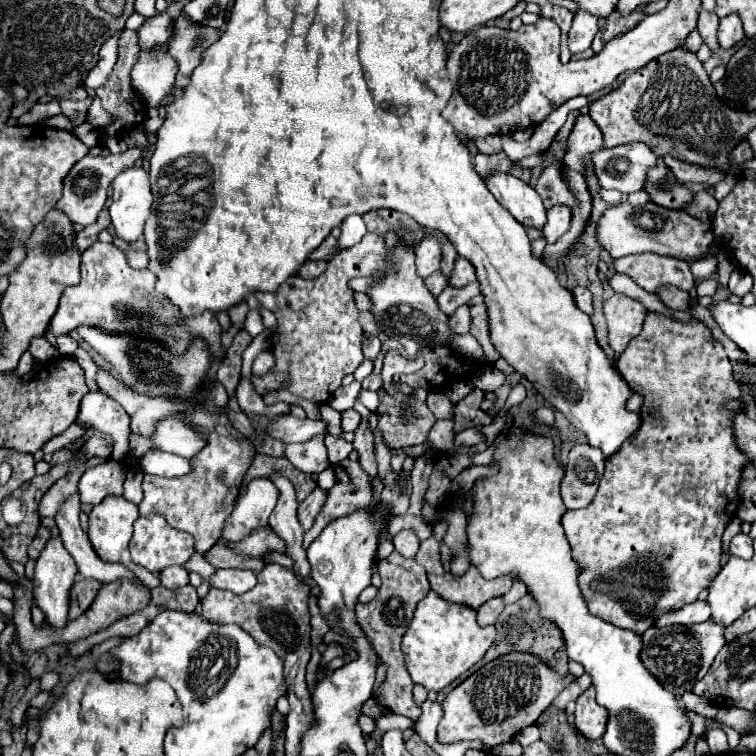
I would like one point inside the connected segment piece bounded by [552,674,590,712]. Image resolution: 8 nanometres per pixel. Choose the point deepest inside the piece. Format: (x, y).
(572, 691)

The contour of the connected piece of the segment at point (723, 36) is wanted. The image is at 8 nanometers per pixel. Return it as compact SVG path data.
M730 14L728 18L722 18L720 26L718 26L718 44L720 44L720 48L728 50L728 48L736 46L742 40L744 40L744 28L740 26L740 18L736 18L736 14Z

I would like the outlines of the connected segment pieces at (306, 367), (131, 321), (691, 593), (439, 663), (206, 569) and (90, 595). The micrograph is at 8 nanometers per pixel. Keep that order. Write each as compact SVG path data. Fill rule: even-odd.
M366 232L364 238L352 246L352 248L346 248L342 250L340 254L336 254L330 262L328 262L328 268L314 280L304 280L300 276L290 276L276 292L254 292L256 300L274 312L276 320L278 320L278 328L276 332L272 334L272 352L276 356L276 366L274 370L284 370L290 374L290 380L286 384L286 388L300 396L300 398L308 398L316 404L324 404L330 400L332 392L336 388L340 388L342 384L342 378L346 374L352 374L364 360L362 356L362 350L360 350L360 340L362 340L362 328L358 324L358 310L354 306L354 300L352 300L352 290L348 288L348 280L354 278L354 276L370 276L370 274L376 274L378 270L384 268L384 254L386 254L386 246L384 246L384 238L380 234L374 234L374 232ZM286 350L294 350L294 358L288 358L288 352Z
M96 242L92 248L82 252L82 266L80 266L80 284L66 288L60 298L60 306L50 322L50 332L54 336L70 334L80 326L98 328L106 334L150 334L150 338L158 340L170 354L182 356L192 340L202 338L208 344L210 354L216 360L226 356L220 334L222 328L214 316L214 312L206 310L202 316L184 318L178 308L156 292L156 276L142 276L138 270L132 270L126 262L126 256L114 244Z
M648 310L642 332L630 340L614 366L630 390L644 398L640 428L616 454L606 458L606 472L592 504L582 510L568 510L562 516L562 526L572 556L582 566L578 582L590 612L618 628L644 634L662 614L694 602L718 576L722 532L738 510L742 500L738 482L752 458L736 446L732 428L734 416L744 412L744 404L736 412L726 410L730 400L742 402L740 384L732 376L732 364L722 344L712 338L702 322L680 322Z
M430 592L418 602L412 624L402 636L404 664L414 684L422 684L426 690L440 692L486 654L494 642L494 636L494 626L476 626L476 610L452 606L452 602L444 602Z
M194 552L192 558L184 564L184 568L186 568L188 572L196 572L196 574L200 574L204 580L216 572L216 568L210 566L210 562L206 562L206 560L204 560L200 554L196 554L196 552Z
M76 576L76 582L70 590L70 612L68 612L68 620L78 618L96 598L98 590L100 590L100 582L92 580L92 578L84 578L84 576Z

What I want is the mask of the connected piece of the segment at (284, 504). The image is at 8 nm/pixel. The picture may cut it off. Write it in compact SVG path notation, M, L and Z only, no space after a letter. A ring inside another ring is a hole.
M272 472L272 474L268 474L268 478L274 482L274 486L280 490L280 496L278 496L278 504L276 504L276 508L274 508L274 512L272 512L272 516L270 516L270 528L280 536L280 538L284 538L284 542L286 542L286 546L288 546L288 556L294 560L294 570L298 572L298 576L300 578L308 578L310 582L312 582L312 578L310 578L310 564L308 564L308 558L306 558L306 550L302 548L302 538L304 538L304 530L300 530L300 522L298 522L298 518L296 518L296 508L298 508L298 502L296 502L296 494L294 494L294 486L292 486L292 482L288 480L288 478L284 478L282 474L278 474L278 472Z

